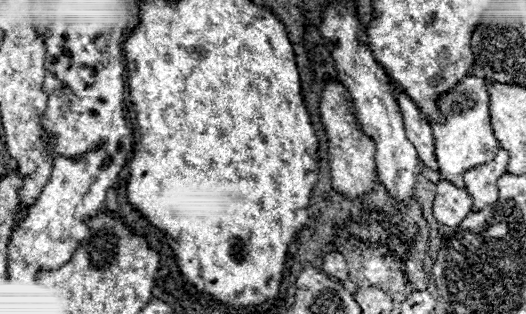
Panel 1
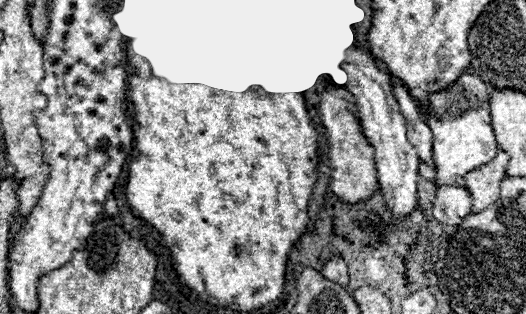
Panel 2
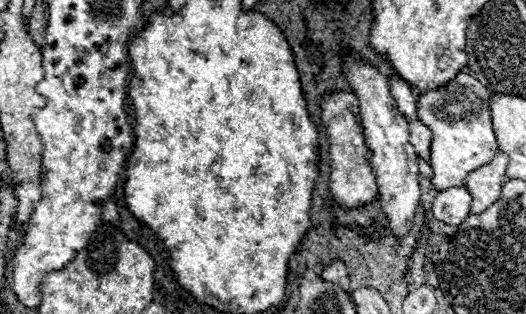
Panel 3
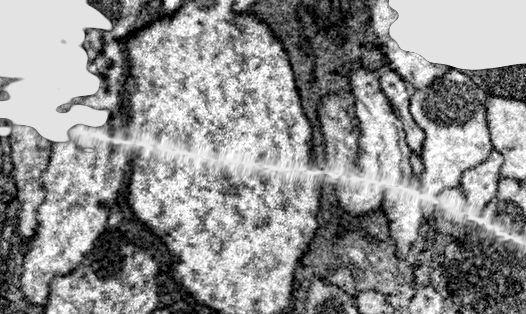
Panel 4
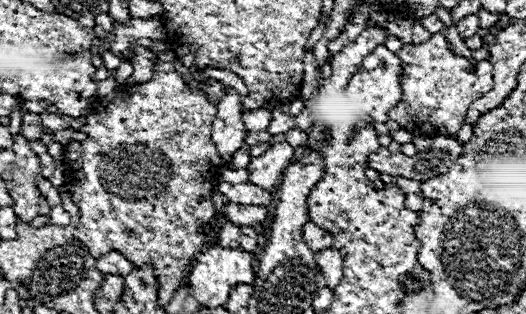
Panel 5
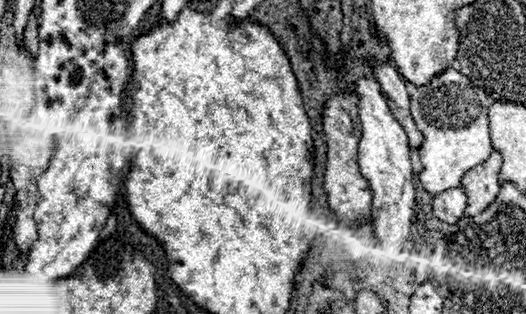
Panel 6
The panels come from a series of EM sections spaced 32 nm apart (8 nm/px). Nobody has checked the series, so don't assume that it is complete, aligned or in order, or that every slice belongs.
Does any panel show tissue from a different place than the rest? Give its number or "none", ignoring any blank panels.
5

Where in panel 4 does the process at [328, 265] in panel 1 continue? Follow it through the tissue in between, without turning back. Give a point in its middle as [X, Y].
[343, 277]

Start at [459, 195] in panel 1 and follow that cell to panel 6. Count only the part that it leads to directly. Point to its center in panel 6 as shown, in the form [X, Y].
[450, 205]

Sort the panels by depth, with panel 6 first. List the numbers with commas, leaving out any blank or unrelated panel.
6, 4, 3, 2, 1

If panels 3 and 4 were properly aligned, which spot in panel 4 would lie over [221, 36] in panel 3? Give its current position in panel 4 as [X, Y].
[215, 34]

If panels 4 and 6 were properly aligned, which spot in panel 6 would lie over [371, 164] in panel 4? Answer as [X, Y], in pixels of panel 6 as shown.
[372, 162]

